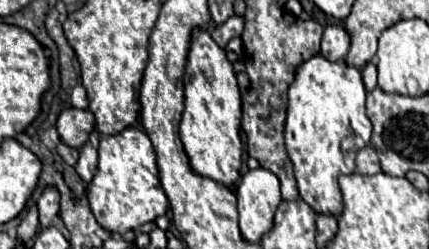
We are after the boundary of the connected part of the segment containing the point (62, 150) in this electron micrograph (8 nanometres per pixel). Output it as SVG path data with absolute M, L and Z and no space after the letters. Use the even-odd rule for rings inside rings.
M63 141L57 145L57 153L61 155L61 159L63 159L67 165L75 165L77 159L79 159L79 149L73 149L73 147L65 145Z

